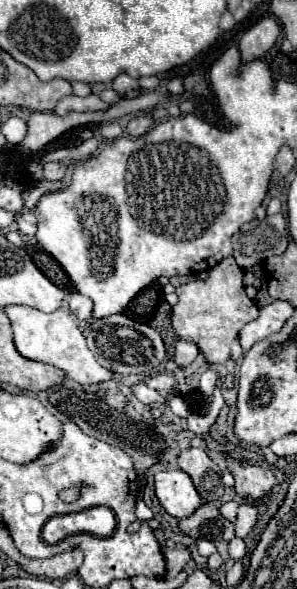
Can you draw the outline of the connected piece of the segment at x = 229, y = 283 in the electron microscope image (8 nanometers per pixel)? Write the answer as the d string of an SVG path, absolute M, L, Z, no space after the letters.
M233 257L223 259L217 267L209 271L211 275L205 281L191 281L177 287L179 303L173 307L171 323L179 339L193 341L199 345L205 359L213 365L225 363L231 355L231 343L239 331L253 319L257 319L257 305L245 295L243 269L235 263Z

